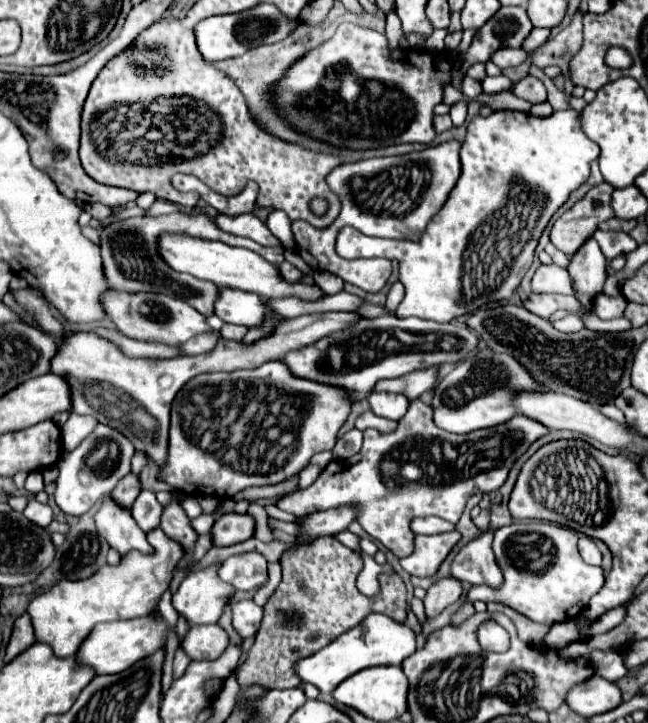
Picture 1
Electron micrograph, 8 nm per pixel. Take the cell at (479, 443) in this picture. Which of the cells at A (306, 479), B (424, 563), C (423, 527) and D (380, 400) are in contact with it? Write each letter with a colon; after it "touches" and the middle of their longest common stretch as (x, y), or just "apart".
A: touches (312, 483)
B: touches (412, 549)
C: touches (427, 516)
D: touches (406, 411)

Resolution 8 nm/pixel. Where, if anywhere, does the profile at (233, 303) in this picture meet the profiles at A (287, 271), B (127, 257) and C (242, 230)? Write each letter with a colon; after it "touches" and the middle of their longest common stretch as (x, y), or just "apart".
A: apart
B: touches (215, 300)
C: apart

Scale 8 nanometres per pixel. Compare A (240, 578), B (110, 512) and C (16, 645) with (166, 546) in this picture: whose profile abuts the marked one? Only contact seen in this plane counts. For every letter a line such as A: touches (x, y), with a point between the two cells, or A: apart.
A: apart
B: touches (141, 551)
C: touches (32, 625)

